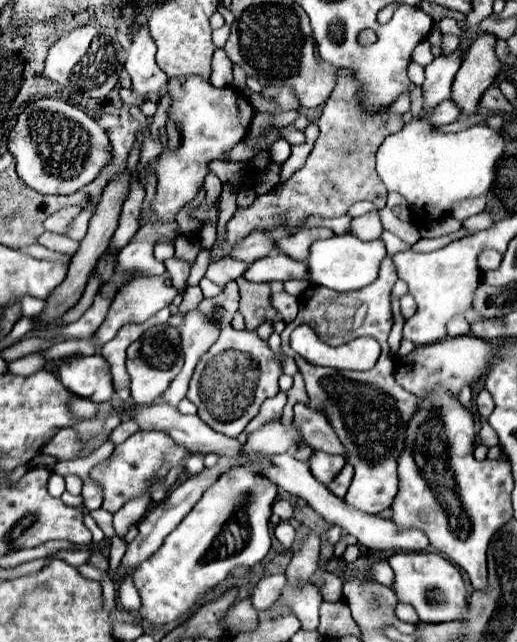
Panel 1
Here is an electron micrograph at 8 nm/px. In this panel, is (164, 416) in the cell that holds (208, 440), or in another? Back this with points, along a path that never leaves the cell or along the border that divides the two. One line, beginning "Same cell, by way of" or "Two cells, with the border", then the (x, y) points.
Same cell, by way of (193, 432)

